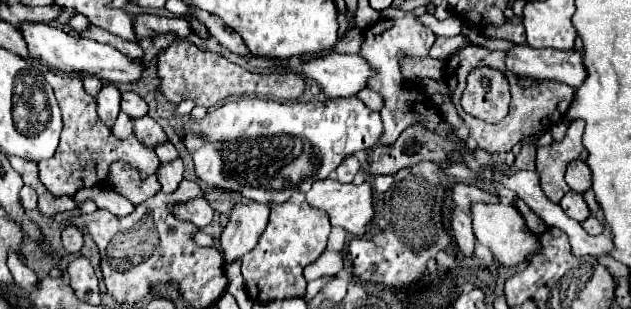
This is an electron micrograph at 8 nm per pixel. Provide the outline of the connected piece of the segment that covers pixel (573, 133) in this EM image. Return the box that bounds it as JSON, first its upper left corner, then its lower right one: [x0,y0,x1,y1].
[537,120,587,202]

